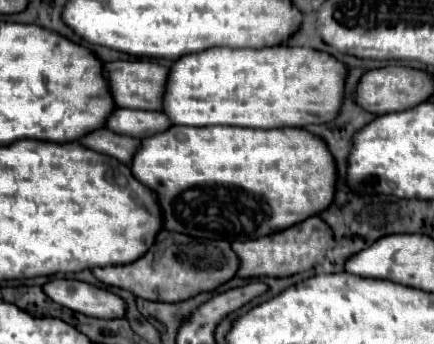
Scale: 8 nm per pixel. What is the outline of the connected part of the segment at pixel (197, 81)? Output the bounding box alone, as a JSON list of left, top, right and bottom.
[163,47,345,129]

